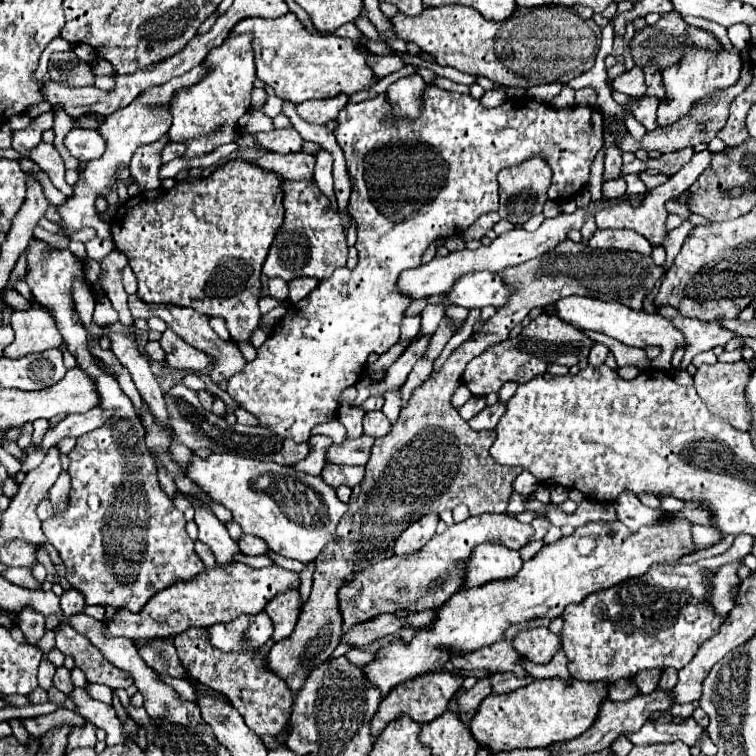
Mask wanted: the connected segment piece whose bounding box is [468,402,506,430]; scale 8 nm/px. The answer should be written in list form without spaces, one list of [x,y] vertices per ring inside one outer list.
[[[502,402],[488,406],[482,412],[478,412],[474,418],[470,418],[468,426],[472,430],[492,430],[498,424],[498,418],[504,414],[504,410],[506,410],[506,404],[502,404]]]

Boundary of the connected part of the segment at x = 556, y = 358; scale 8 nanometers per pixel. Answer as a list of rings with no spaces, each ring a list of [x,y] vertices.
[[[542,312],[516,338],[498,342],[486,348],[480,356],[472,358],[464,370],[464,384],[474,396],[486,396],[490,392],[498,392],[502,384],[508,380],[514,380],[518,384],[528,382],[536,374],[542,374],[548,364],[574,366],[580,360],[588,358],[588,352],[592,346],[594,346],[594,340],[586,332],[574,328],[568,322],[562,322],[558,316]]]

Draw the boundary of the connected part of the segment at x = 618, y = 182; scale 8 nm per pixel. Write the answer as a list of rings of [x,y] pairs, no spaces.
[[[622,178],[604,182],[602,186],[602,194],[606,194],[606,198],[618,198],[618,194],[624,194],[624,192],[626,192],[626,182]]]

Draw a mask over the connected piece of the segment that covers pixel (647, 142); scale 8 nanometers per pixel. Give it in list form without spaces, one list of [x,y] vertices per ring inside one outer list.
[[[748,66],[742,68],[742,74],[740,74],[740,80],[730,86],[730,90],[722,90],[722,94],[718,94],[718,98],[714,98],[714,102],[706,102],[706,106],[702,106],[702,110],[694,110],[694,114],[690,114],[690,118],[682,118],[682,122],[676,122],[674,126],[666,126],[666,128],[656,128],[654,132],[648,132],[644,136],[642,142],[636,142],[630,134],[624,136],[624,140],[620,142],[620,150],[622,152],[636,152],[638,148],[646,150],[646,152],[652,152],[652,150],[658,150],[658,152],[676,152],[676,150],[682,150],[686,146],[696,146],[696,144],[702,144],[702,142],[710,142],[726,124],[728,120],[728,102],[738,96],[748,84],[750,84],[750,78],[752,78],[752,72]]]

